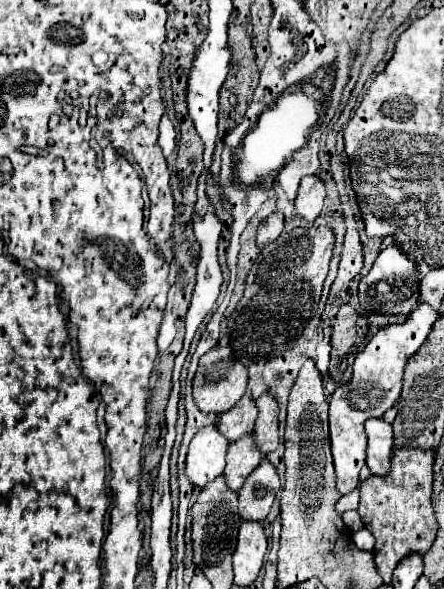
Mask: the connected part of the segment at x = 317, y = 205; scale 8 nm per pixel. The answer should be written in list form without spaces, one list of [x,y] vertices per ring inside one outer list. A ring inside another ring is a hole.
[[[306,176],[306,178],[302,178],[300,188],[298,188],[298,196],[294,200],[296,214],[304,222],[312,224],[318,218],[318,214],[322,212],[324,198],[326,198],[324,182],[318,176]]]

